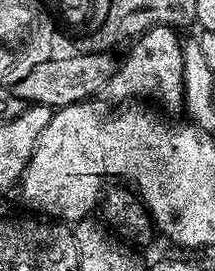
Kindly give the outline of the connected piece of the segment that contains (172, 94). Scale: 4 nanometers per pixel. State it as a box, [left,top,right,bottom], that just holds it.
[105,25,184,110]

